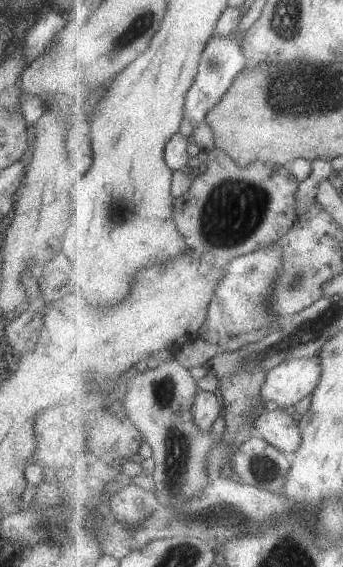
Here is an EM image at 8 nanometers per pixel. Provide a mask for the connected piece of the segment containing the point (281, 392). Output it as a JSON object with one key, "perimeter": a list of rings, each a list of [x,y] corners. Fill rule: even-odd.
{"perimeter":[[[297,358],[284,361],[268,373],[262,399],[270,406],[283,409],[313,396],[322,382],[324,367],[321,358]]]}

